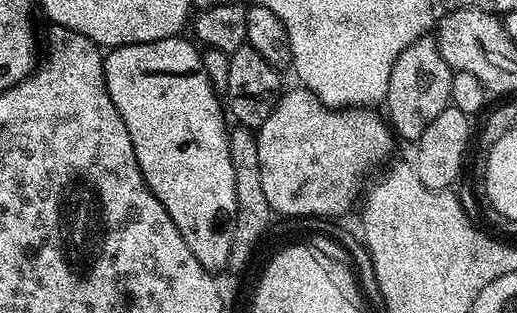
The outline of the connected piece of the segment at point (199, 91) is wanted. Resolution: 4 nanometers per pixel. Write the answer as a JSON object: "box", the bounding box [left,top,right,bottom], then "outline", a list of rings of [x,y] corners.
{"box":[102,35,236,274],"outline":[[[176,35],[156,42],[111,48],[105,53],[102,65],[112,106],[120,110],[120,118],[124,118],[124,126],[128,126],[128,138],[132,138],[132,150],[136,150],[136,162],[144,174],[144,182],[152,194],[160,198],[164,210],[168,210],[168,218],[176,222],[176,230],[180,230],[184,242],[188,242],[188,250],[196,254],[196,262],[211,274],[218,274],[230,262],[236,218],[236,178],[232,174],[230,133],[223,101],[204,70],[199,45],[193,39],[182,39]]]}

